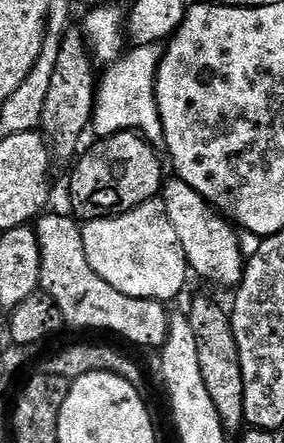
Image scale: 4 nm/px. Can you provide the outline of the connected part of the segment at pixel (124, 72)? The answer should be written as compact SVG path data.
M157 45L133 47L103 71L105 74L99 77L95 89L94 109L91 111L90 130L97 139L136 131L151 145L158 146L163 143L154 92L154 80L161 53Z

